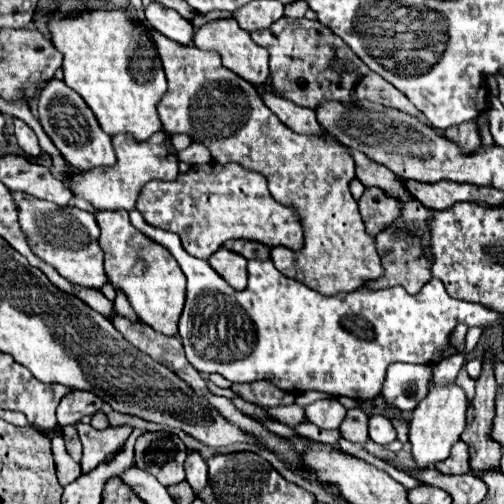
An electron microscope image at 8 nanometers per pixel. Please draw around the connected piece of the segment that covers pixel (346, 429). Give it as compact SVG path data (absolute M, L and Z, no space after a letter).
M360 408L348 410L344 424L340 424L338 432L342 438L350 442L358 442L358 444L368 442L368 416Z

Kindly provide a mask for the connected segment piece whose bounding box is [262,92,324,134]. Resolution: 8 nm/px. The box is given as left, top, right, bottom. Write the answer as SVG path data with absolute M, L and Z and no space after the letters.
M264 92L262 100L290 130L298 134L324 134L324 130L320 130L320 124L316 122L312 108L298 106L282 96L276 96L274 92Z

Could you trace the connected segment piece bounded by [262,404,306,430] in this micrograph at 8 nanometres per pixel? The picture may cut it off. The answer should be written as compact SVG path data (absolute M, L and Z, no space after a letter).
M290 404L290 406L262 406L262 410L268 412L268 416L272 420L278 420L280 424L288 426L288 428L296 428L298 424L306 422L306 416L304 416L304 408L302 406L296 406L296 404Z

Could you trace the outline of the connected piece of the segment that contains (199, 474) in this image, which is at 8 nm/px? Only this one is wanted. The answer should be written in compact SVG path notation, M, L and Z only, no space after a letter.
M190 452L184 466L186 466L186 482L192 486L194 494L200 494L208 482L206 462L200 458L198 452Z

